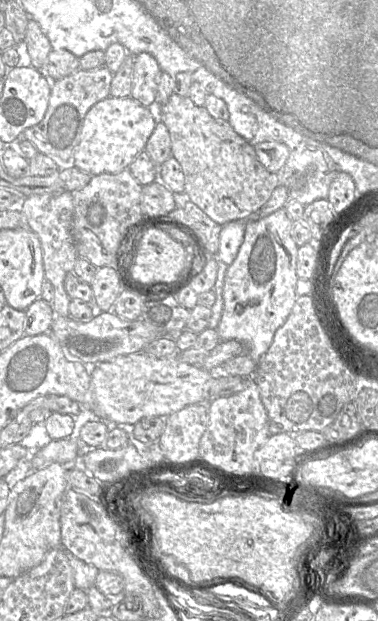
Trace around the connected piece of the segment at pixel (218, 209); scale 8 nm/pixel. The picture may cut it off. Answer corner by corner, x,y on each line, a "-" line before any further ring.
175,93
171,95
169,100
162,105
157,107
157,116
167,127
170,139
171,139
171,154
181,165
183,174
184,174
184,192
188,195
189,200
197,205
207,216
209,216
213,221
220,225
224,225
228,222
244,219
248,217
251,213
255,212
261,208
271,197
274,189
279,186
279,180
277,173
269,172
259,161
254,146
249,144
244,138
238,135
229,121
223,121
213,118
207,111
205,106
197,106
192,102
189,96
180,96

